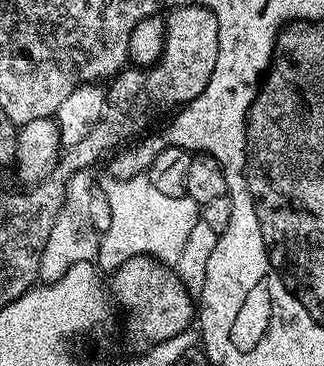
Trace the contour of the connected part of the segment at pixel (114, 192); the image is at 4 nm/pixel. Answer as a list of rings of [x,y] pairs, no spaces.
[[[144,173],[132,179],[109,178],[107,182],[102,192],[110,205],[111,222],[110,227],[100,236],[99,270],[114,273],[135,255],[150,255],[162,263],[175,265],[198,220],[198,204],[185,194],[166,197],[166,193],[154,189]]]

